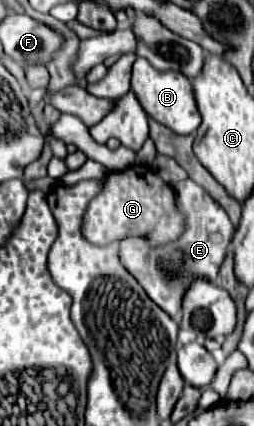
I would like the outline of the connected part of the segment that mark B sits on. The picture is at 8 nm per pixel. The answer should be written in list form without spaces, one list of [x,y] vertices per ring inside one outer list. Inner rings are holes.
[[[136,58],[132,66],[132,90],[138,94],[138,100],[142,102],[148,116],[162,122],[164,126],[170,126],[170,130],[178,134],[192,134],[200,126],[200,114],[194,102],[190,80],[184,74],[178,74],[178,70],[162,72],[148,64],[146,58]]]

